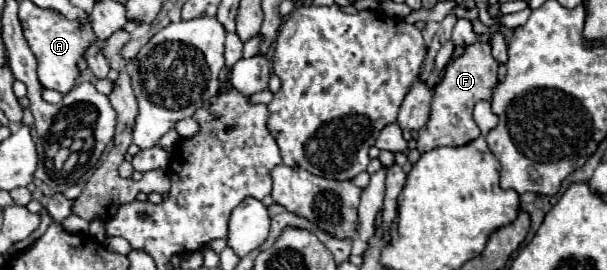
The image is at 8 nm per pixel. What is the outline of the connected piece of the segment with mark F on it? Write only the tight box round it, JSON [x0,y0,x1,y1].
[417,43,499,153]

